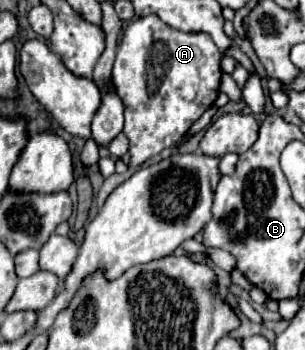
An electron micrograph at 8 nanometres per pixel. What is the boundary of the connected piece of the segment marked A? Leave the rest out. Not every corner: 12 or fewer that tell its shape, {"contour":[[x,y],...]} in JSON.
{"contour":[[134,19],[112,81],[122,161],[178,145],[220,91],[208,33]]}

